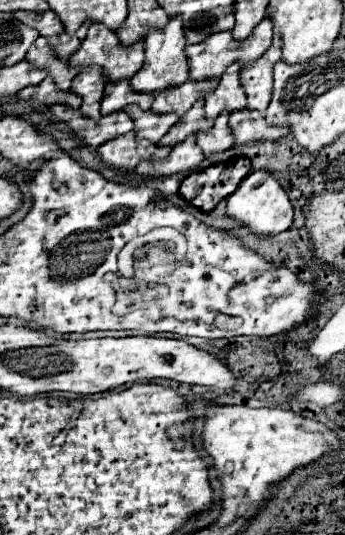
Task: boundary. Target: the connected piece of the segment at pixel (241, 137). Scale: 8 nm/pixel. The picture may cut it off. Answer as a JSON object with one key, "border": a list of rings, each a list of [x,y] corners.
{"border":[[[244,108],[230,113],[230,131],[234,135],[234,147],[242,147],[250,141],[278,140],[286,136],[289,127],[268,126],[264,116]]]}

